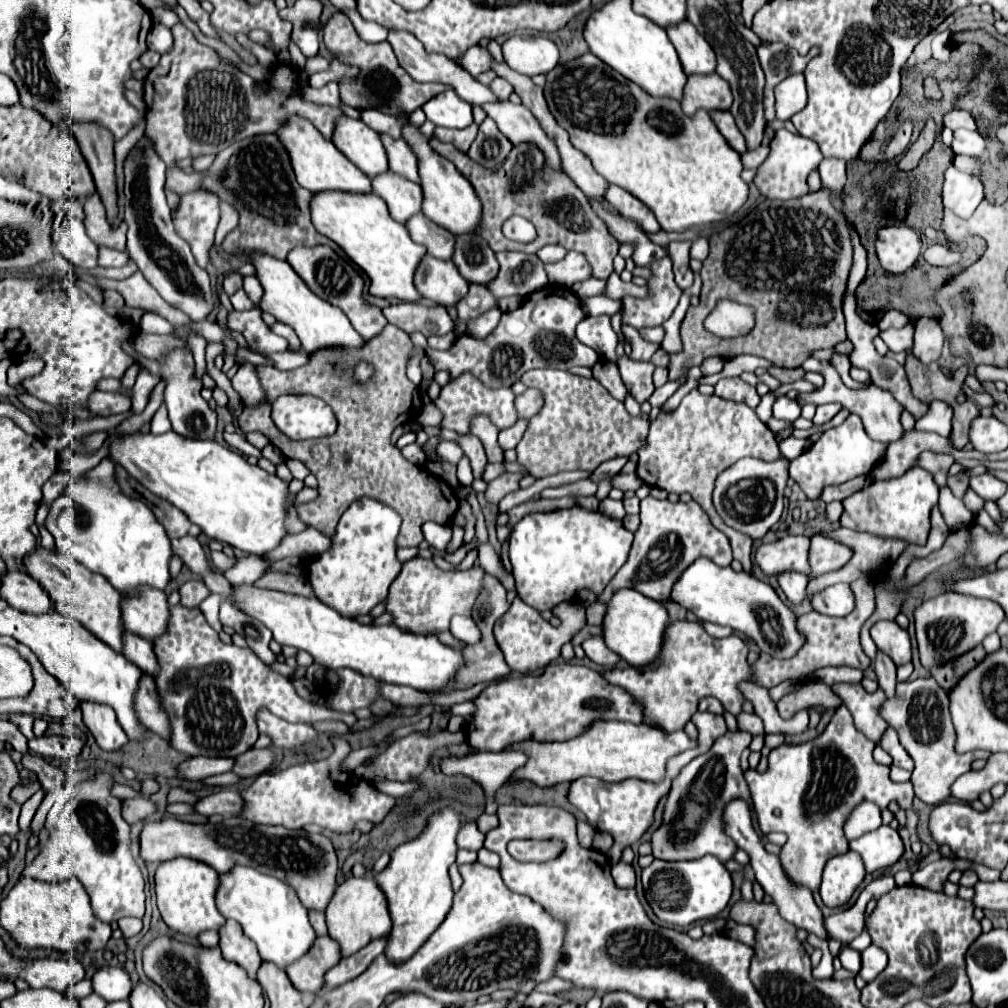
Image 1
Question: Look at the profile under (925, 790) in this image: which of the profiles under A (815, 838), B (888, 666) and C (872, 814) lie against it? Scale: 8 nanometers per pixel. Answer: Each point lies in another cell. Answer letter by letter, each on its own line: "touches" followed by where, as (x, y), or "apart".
A: touches (912, 788)
B: touches (894, 692)
C: apart

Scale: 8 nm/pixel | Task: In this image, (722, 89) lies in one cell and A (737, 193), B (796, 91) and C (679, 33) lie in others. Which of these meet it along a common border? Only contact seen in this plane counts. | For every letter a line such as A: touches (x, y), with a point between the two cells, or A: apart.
A: touches (694, 113)
B: apart
C: touches (700, 73)

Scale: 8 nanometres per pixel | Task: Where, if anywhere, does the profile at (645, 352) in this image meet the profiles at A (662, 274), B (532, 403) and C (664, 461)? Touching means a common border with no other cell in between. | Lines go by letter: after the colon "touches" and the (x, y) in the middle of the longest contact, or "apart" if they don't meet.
A: touches (631, 327)
B: apart
C: apart

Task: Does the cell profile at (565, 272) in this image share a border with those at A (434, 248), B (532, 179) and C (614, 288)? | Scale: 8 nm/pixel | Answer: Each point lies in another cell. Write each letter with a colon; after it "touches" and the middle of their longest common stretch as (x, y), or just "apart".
A: apart
B: touches (584, 260)
C: apart

